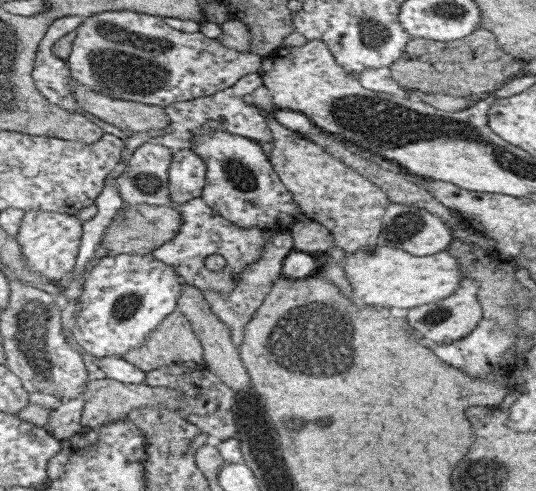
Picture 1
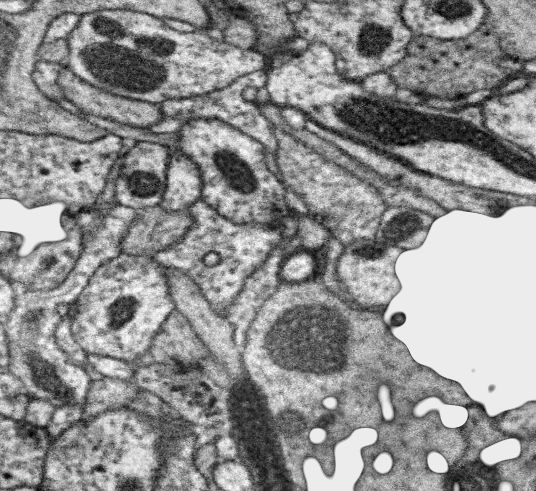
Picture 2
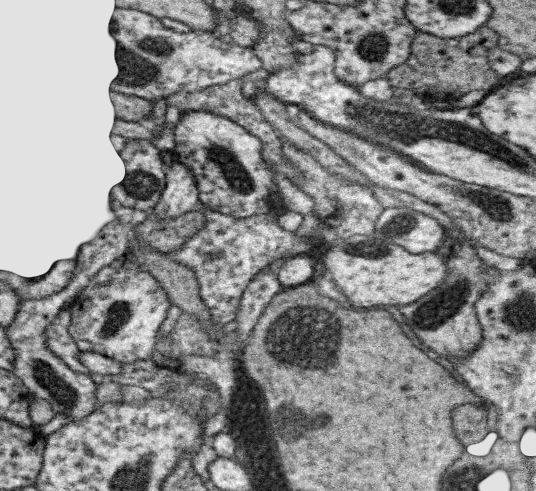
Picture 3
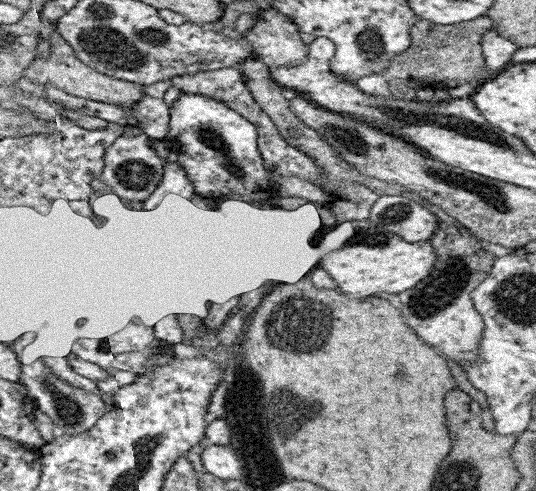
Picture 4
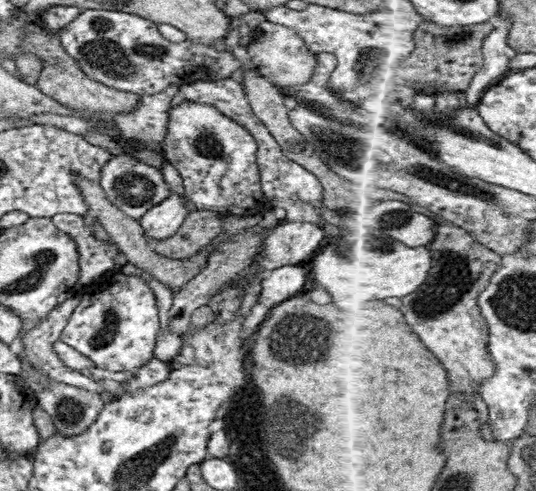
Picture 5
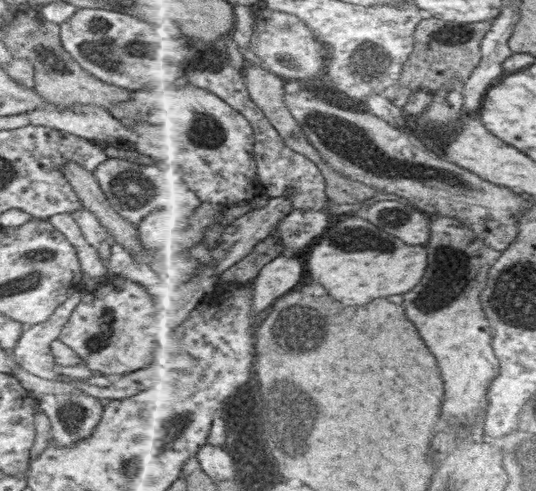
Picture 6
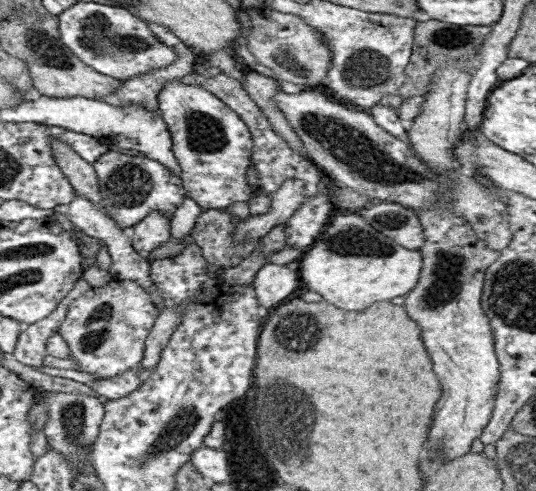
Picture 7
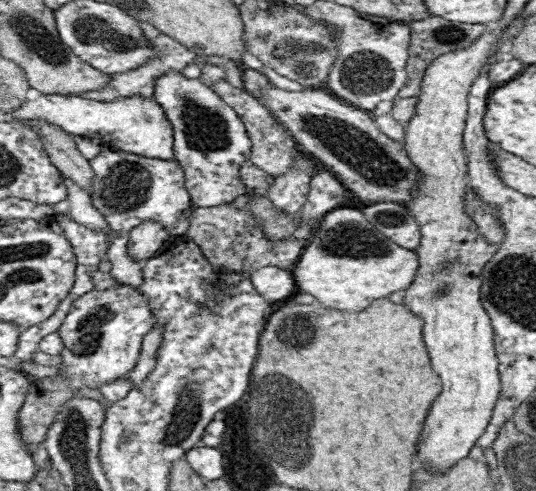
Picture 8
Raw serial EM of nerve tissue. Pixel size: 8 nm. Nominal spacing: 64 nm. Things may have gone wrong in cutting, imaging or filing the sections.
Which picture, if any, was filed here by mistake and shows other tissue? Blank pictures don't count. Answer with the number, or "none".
none

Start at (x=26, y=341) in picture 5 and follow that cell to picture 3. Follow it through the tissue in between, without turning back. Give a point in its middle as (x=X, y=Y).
(x=59, y=341)

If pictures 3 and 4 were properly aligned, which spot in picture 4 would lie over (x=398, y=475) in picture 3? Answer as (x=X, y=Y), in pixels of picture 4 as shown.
(x=396, y=464)

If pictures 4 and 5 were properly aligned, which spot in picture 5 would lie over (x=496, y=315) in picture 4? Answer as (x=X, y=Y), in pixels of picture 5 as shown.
(x=498, y=322)

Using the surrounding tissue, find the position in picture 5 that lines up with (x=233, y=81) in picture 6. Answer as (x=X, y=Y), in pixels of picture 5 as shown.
(x=233, y=90)

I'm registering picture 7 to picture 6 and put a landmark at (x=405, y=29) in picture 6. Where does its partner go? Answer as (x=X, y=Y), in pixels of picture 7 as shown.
(x=405, y=34)

